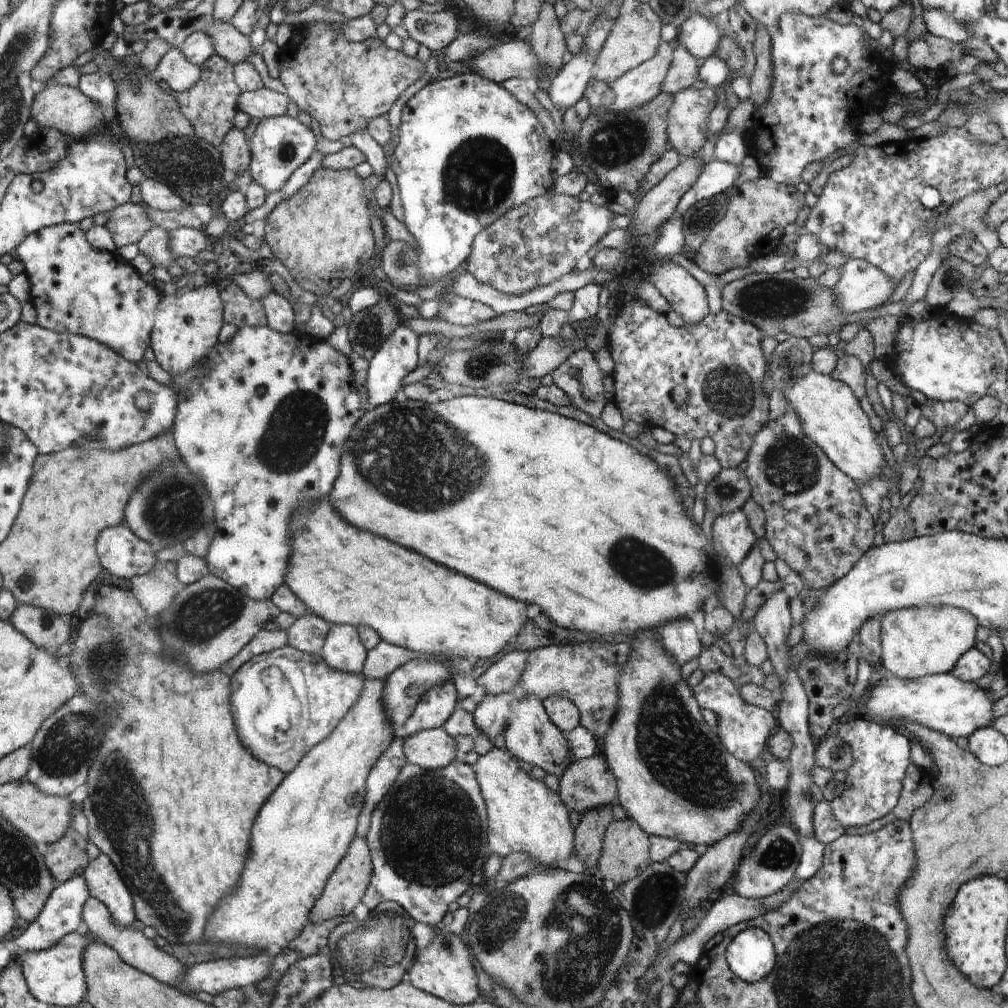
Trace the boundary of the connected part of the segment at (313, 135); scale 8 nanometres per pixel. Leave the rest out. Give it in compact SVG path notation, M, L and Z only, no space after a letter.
M287 115L263 118L255 129L250 144L253 148L253 162L250 163L253 181L261 184L268 192L276 192L288 182L290 176L306 160L314 156L319 133Z

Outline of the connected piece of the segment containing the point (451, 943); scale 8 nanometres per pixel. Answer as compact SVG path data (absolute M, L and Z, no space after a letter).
M444 929L436 930L435 939L416 952L417 962L408 969L408 978L414 988L457 1005L470 1004L478 998L477 974L462 939L460 935L449 934Z

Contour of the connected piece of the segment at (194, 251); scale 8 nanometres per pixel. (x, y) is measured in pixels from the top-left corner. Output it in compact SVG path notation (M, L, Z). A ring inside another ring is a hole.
M182 227L172 231L173 251L179 256L196 258L206 250L216 249L207 228Z

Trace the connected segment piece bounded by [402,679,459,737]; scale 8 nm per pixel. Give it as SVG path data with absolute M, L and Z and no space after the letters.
M448 679L430 688L428 694L419 700L413 715L405 722L402 736L409 737L418 731L444 726L455 711L456 702L459 702L454 685L453 680Z

